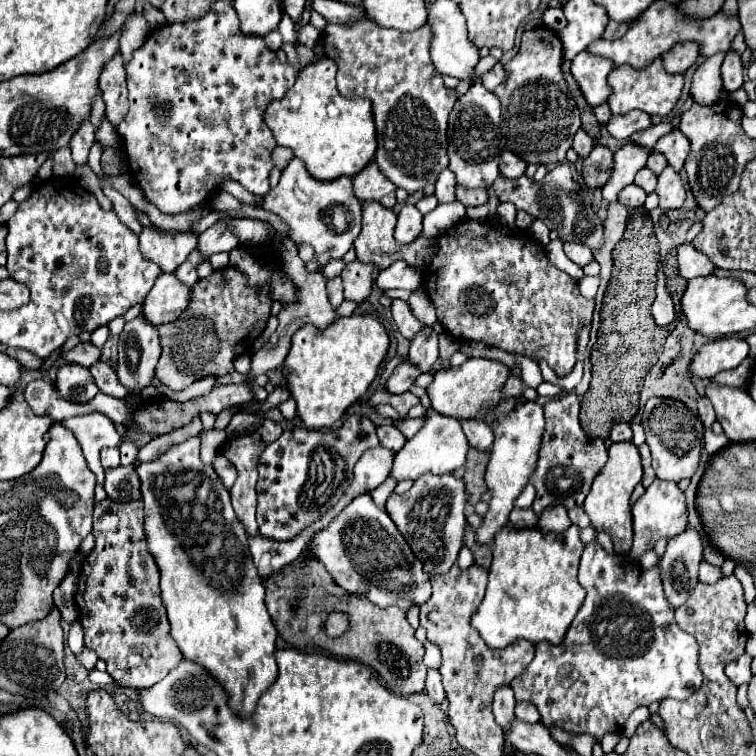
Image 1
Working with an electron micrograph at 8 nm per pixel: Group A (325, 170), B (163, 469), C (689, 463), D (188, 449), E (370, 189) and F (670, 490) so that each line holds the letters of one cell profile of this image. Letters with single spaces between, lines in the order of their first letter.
A
B D
C
E
F

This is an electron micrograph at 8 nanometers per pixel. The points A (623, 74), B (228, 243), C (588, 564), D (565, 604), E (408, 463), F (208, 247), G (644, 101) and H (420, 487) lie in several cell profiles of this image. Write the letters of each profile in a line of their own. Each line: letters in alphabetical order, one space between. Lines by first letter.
A G
B F
C
D
E
H

